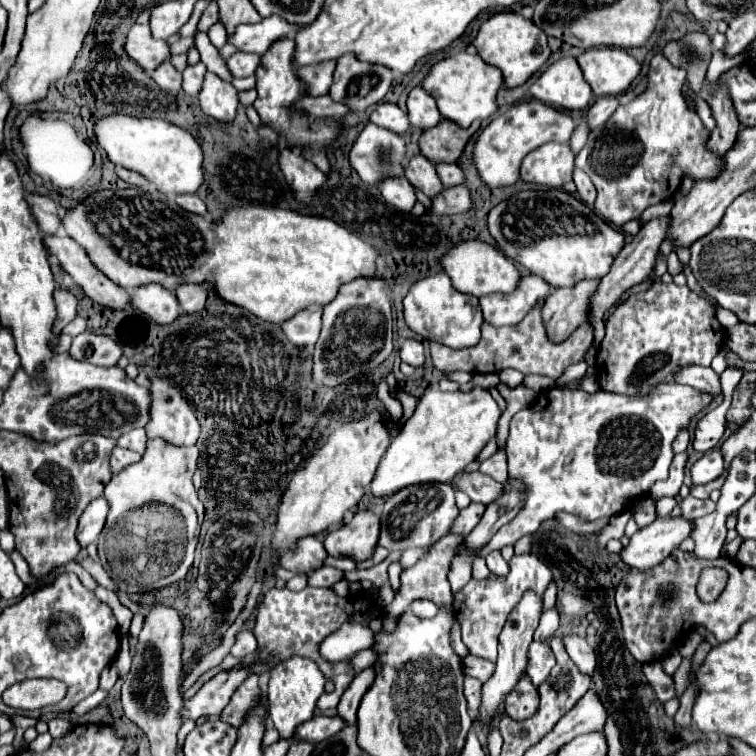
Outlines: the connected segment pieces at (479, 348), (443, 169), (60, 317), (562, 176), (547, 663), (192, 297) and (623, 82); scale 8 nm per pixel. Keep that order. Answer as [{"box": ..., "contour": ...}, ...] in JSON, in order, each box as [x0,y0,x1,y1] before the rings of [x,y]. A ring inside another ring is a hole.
[{"box":[430,305,592,379],"contour":[[[542,305],[536,311],[532,311],[532,315],[528,315],[528,319],[524,319],[524,323],[520,323],[516,327],[500,327],[498,329],[498,327],[484,323],[480,343],[474,347],[468,347],[468,349],[454,351],[440,343],[430,343],[434,367],[444,373],[452,373],[452,371],[498,373],[506,367],[512,367],[524,375],[546,375],[550,379],[562,377],[562,373],[568,365],[574,365],[586,357],[588,349],[592,347],[592,327],[580,325],[564,343],[560,343],[560,345],[548,343],[548,339],[544,335],[544,325],[540,319],[540,309],[542,309]]]},{"box":[434,163,464,187],"contour":[[[436,163],[434,167],[444,187],[454,187],[464,183],[464,173],[456,163]]]},{"box":[52,289,76,333],"contour":[[[56,289],[54,291],[54,303],[56,303],[56,321],[52,325],[52,333],[60,333],[74,317],[76,317],[76,297],[70,291]]]},{"box":[520,143,574,187],"contour":[[[546,143],[524,157],[520,167],[520,179],[526,183],[538,183],[548,187],[562,187],[572,181],[574,153],[568,143]]]},{"box":[526,641,556,687],"contour":[[[534,641],[528,657],[530,657],[530,661],[528,661],[528,667],[526,667],[526,675],[532,679],[532,683],[536,687],[540,687],[540,683],[544,683],[550,677],[550,671],[556,665],[554,653],[552,653],[548,643],[536,643]]]},{"box":[176,283,210,313],"contour":[[[186,283],[176,289],[176,297],[180,301],[180,307],[184,313],[200,313],[206,305],[210,291],[210,283]]]},{"box":[578,47,642,97],"contour":[[[598,47],[578,55],[578,63],[596,97],[618,97],[640,75],[642,65],[624,49]]]}]

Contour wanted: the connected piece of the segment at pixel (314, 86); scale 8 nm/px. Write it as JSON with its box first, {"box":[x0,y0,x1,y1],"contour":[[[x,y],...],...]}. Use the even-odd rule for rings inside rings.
{"box":[296,63,336,95],"contour":[[[318,63],[316,67],[298,67],[296,75],[306,85],[306,95],[324,95],[332,83],[332,71],[336,63]]]}

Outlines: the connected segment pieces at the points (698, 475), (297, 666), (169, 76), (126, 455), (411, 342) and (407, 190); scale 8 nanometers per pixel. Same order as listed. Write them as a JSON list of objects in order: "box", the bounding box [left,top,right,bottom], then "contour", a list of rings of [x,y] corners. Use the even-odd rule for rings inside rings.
[{"box":[690,449,724,485],"contour":[[[720,449],[708,451],[704,453],[690,469],[692,473],[692,483],[694,485],[704,485],[714,481],[716,477],[720,477],[724,471],[724,461],[720,459]]]},{"box":[268,655,326,739],"contour":[[[294,655],[286,661],[280,661],[278,667],[274,667],[268,683],[268,711],[274,727],[280,731],[280,737],[284,739],[292,737],[294,729],[300,723],[312,719],[316,701],[324,693],[324,683],[326,683],[326,677],[314,659]]]},{"box":[152,59,180,91],"contour":[[[166,59],[162,61],[154,73],[152,73],[152,79],[156,81],[156,85],[160,89],[166,89],[166,91],[180,91],[180,73],[172,67],[172,63]]]},{"box":[110,447,140,475],"contour":[[[114,447],[112,453],[110,453],[110,467],[112,467],[112,473],[116,475],[118,471],[122,471],[126,465],[130,463],[136,463],[140,461],[140,455],[130,451],[130,449],[122,449],[122,447]]]},{"box":[400,339,424,367],"contour":[[[404,339],[400,343],[400,359],[404,363],[410,363],[414,367],[420,367],[424,363],[424,347],[416,339]]]},{"box":[378,177,416,211],"contour":[[[392,177],[392,179],[382,179],[378,183],[378,191],[386,199],[386,203],[394,205],[400,211],[410,211],[416,203],[416,193],[414,187],[408,183],[406,177]]]}]

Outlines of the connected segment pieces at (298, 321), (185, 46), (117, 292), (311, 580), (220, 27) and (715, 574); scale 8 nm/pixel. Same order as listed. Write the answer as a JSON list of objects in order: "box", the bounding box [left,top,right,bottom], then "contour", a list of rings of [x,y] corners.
[{"box":[282,309,322,347],"contour":[[[308,309],[282,325],[286,337],[298,347],[314,347],[322,329],[322,309]]]},{"box":[170,39,194,55],"contour":[[[178,39],[174,43],[170,43],[170,55],[180,55],[180,53],[188,53],[188,49],[194,45],[194,39]]]},{"box":[44,235,130,309],"contour":[[[54,235],[44,241],[48,245],[48,253],[58,257],[64,271],[72,275],[90,299],[110,309],[126,309],[130,305],[130,293],[110,281],[74,239]]]},{"box":[308,567,344,587],"contour":[[[320,567],[320,569],[316,569],[316,571],[312,571],[308,575],[308,585],[310,587],[332,587],[340,579],[344,579],[344,573],[340,569],[336,569],[336,567]]]},{"box":[208,21,226,49],"contour":[[[222,21],[214,23],[210,29],[208,29],[208,35],[210,35],[210,41],[214,43],[216,49],[220,49],[224,43],[226,43],[226,27]]]},{"box":[697,568,727,602],"contour":[[[705,568],[697,584],[697,593],[704,602],[712,602],[718,598],[727,583],[727,573],[720,568]]]}]

